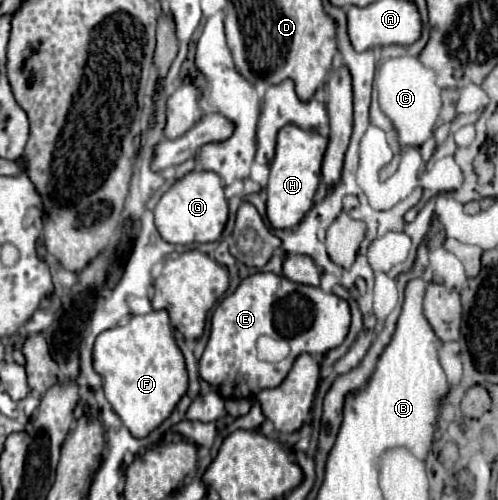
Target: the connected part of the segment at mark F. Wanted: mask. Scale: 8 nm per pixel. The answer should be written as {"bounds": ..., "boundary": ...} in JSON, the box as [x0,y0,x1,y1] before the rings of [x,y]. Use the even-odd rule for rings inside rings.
{"bounds":[94,310,188,438],"boundary":[[[166,310],[132,316],[128,324],[102,332],[94,344],[94,368],[104,378],[108,402],[136,438],[146,438],[158,428],[188,390],[186,362],[172,336]]]}

